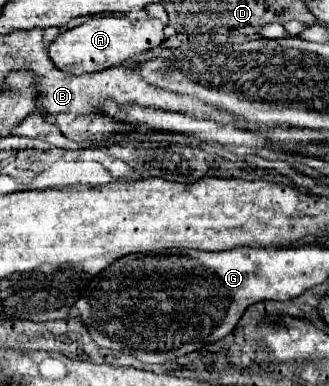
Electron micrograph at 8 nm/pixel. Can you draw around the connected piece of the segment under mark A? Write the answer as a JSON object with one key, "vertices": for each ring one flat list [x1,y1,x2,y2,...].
{"vertices":[[126,16,90,18,86,24,58,34,56,40,48,46,48,56,58,70,70,74,100,72,104,68,112,68,126,60,132,60,136,54,160,46,164,40,162,28,164,26,160,20,130,20]]}

